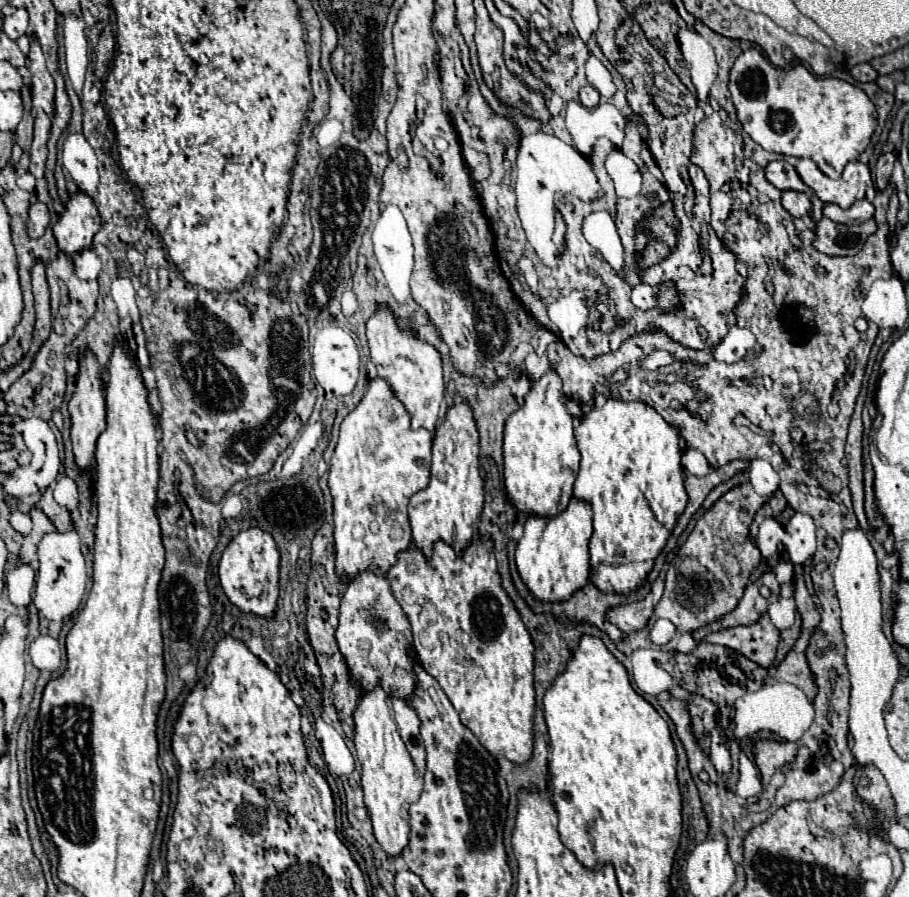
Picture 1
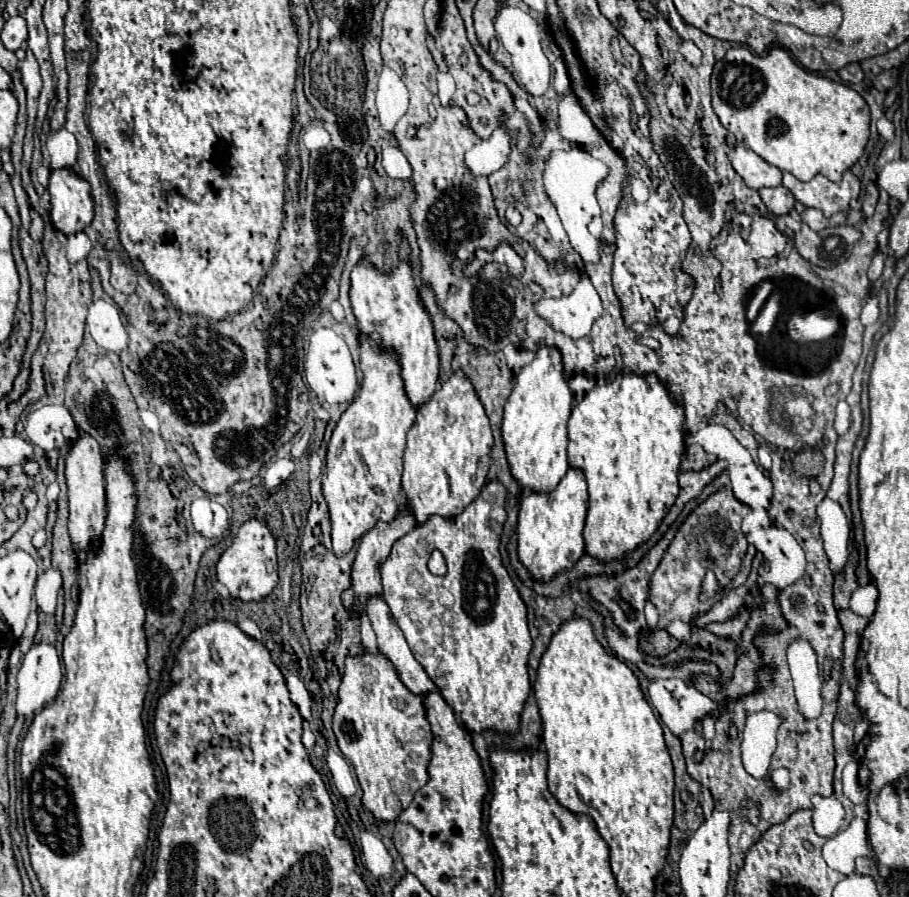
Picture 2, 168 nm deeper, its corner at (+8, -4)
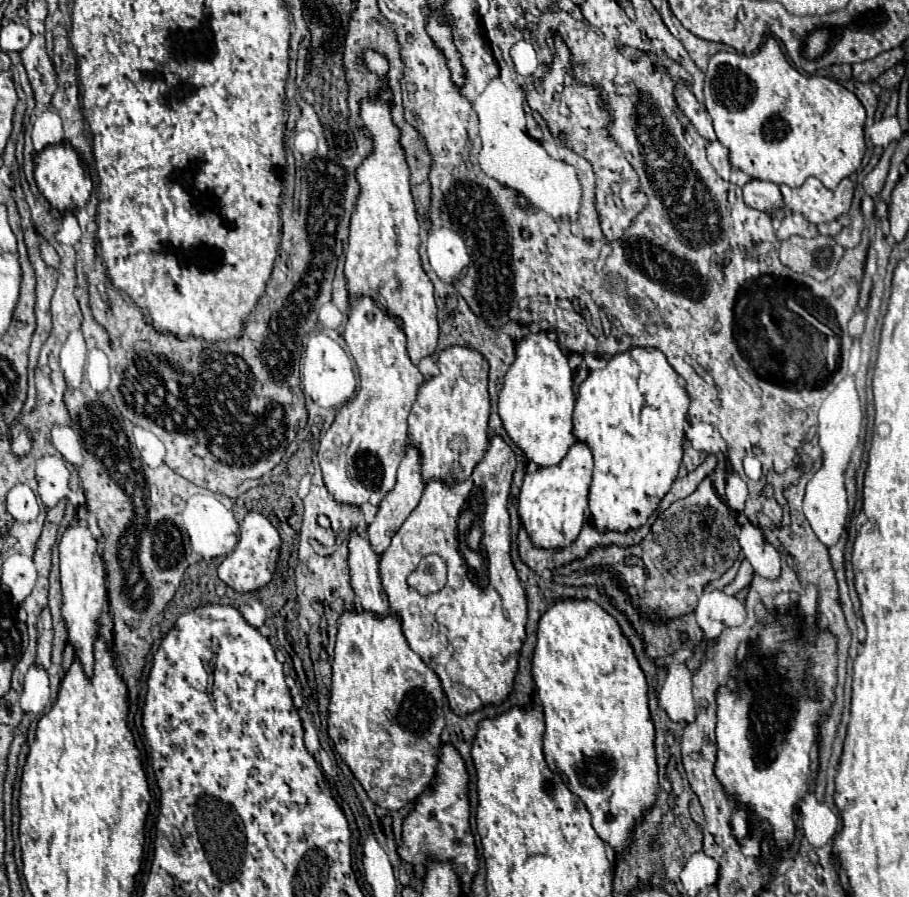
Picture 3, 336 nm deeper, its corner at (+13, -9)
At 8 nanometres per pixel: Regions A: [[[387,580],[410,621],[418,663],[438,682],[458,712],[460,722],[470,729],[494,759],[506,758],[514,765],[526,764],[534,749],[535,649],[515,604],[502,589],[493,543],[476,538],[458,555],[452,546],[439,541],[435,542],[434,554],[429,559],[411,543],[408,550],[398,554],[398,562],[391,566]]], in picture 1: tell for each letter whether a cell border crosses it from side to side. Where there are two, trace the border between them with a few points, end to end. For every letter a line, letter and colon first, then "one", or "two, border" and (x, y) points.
A: one

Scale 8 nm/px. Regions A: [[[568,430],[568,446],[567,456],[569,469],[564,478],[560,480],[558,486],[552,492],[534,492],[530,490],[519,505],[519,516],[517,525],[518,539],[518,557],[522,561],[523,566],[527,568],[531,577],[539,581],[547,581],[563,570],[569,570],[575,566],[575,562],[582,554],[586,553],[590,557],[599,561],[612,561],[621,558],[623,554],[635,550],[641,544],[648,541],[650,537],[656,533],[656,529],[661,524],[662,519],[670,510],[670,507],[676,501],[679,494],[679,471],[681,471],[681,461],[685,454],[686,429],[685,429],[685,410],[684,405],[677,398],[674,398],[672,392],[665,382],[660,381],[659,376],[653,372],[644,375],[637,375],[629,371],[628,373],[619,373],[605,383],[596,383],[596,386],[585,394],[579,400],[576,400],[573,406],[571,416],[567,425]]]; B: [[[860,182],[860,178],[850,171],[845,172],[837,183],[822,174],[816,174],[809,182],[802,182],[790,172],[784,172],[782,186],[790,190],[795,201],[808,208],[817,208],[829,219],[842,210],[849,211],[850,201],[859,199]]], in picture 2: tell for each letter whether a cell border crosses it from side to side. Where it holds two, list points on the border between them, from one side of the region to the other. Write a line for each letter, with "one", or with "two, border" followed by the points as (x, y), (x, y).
A: two, border (569, 465), (578, 466), (582, 470), (586, 482), (588, 503), (582, 531), (585, 552)
B: one

